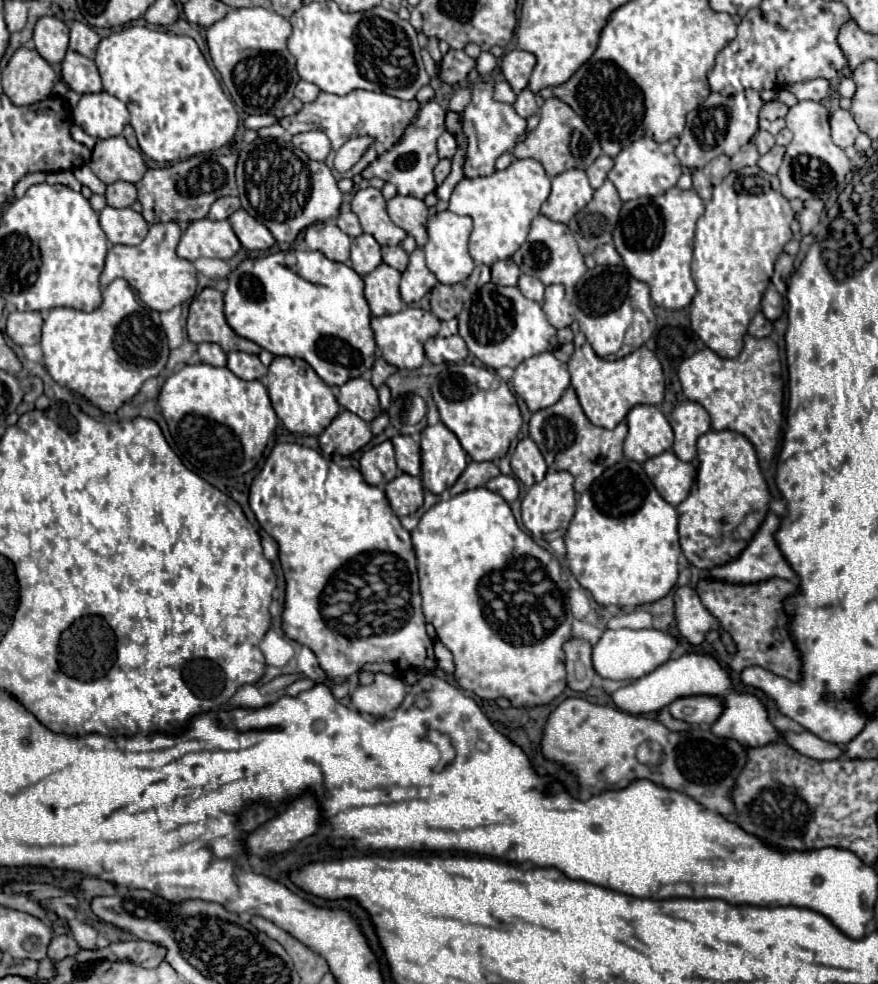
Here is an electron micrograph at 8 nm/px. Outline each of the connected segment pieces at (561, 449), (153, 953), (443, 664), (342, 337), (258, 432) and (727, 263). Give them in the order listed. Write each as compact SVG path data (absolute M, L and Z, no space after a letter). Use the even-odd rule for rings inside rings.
M569 386L559 402L549 408L537 410L529 420L529 436L539 446L549 470L567 470L575 478L575 492L585 492L595 478L607 468L623 460L623 440L627 436L627 424L621 422L613 430L593 426L577 400L575 390Z
M131 940L129 946L109 946L109 948L95 950L95 952L81 950L77 960L83 966L91 964L95 960L111 960L111 962L127 960L127 962L139 964L143 968L157 968L165 960L165 954L167 954L167 950L159 944L151 944L147 940Z
M435 640L435 656L437 656L437 668L441 668L441 670L445 670L449 674L455 672L453 656L451 656L451 652L439 640Z
M283 252L263 258L249 258L233 270L233 274L229 276L229 288L225 290L227 324L241 338L253 340L263 350L269 350L275 356L291 356L309 362L319 378L329 386L343 386L347 380L371 370L375 360L375 340L369 326L371 312L367 300L363 298L363 284L359 274L347 264L329 260L327 256L323 256L323 252L295 252L297 264L293 268L281 264L279 256L283 256Z
M209 364L185 366L183 370L171 374L159 392L159 406L169 424L169 432L173 436L179 458L197 474L209 474L211 470L213 476L241 476L253 470L263 457L269 436L279 422L275 410L271 408L267 388L263 388L259 380L245 382L237 378L229 368L215 368Z
M759 166L735 170L715 186L705 214L697 220L691 262L697 294L691 302L691 328L721 358L739 356L747 326L759 310L763 292L773 275L775 260L791 240L789 226L795 212L773 182ZM779 230L783 230L783 242L773 242Z

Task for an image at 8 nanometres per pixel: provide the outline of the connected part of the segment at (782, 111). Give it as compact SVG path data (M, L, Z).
M771 100L771 102L763 104L763 108L761 108L761 112L759 112L759 118L775 120L775 118L785 116L785 114L787 114L787 110L789 110L789 108L787 108L783 102L779 102L779 100Z

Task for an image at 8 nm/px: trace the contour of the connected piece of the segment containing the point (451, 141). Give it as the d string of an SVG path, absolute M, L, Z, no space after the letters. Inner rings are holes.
M443 132L437 140L437 148L439 148L439 158L453 158L453 154L457 150L455 136L451 132Z

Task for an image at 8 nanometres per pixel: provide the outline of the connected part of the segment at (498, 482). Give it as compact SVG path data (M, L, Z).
M497 476L497 478L491 478L487 484L485 484L489 490L501 494L509 504L519 496L519 486L517 486L517 480L513 476Z

